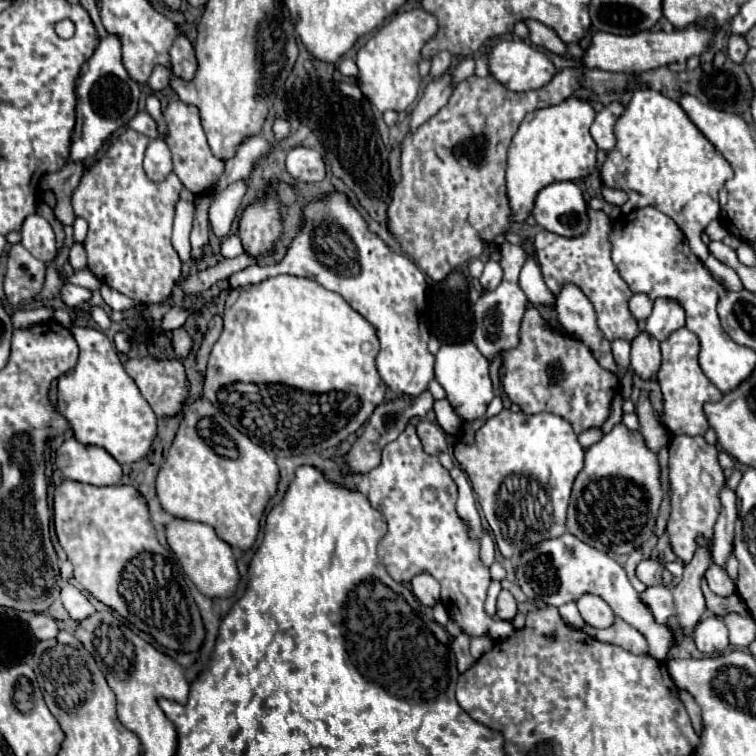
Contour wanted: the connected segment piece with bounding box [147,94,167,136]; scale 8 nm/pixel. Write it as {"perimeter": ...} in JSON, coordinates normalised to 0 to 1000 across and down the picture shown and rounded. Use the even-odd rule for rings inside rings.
{"perimeter":[[[202,124],[194,130],[194,148],[197,148],[200,156],[205,159],[205,164],[208,164],[208,175],[210,175],[213,180],[218,180],[218,177],[221,177],[218,156],[216,156],[216,148],[213,148],[213,138],[210,138],[210,132],[208,132]]]}

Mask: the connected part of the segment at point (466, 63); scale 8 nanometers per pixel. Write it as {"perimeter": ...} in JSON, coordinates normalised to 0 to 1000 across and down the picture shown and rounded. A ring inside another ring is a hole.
{"perimeter":[[[612,77],[604,87],[602,87],[602,95],[599,95],[599,108],[607,111],[610,106],[620,103],[628,98],[628,79],[626,77]]]}

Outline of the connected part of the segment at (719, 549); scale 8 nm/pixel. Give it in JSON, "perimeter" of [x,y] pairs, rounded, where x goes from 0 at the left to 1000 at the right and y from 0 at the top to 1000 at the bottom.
{"perimeter":[[[964,646],[954,648],[954,680],[943,698],[943,743],[954,751],[962,749],[962,738],[970,730],[972,709],[972,685],[975,685],[975,659]]]}

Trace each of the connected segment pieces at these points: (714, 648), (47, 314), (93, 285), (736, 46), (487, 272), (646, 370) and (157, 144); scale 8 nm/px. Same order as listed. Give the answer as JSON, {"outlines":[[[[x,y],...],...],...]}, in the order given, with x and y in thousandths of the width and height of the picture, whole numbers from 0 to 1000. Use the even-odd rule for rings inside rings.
{"outlines":[[[[951,815],[930,817],[919,831],[919,849],[927,862],[956,862],[964,854],[959,823]]],[[[65,405],[41,410],[41,413],[22,413],[22,423],[17,423],[17,431],[20,431],[20,434],[38,434],[38,431],[44,431],[44,429],[67,423],[67,421],[70,421],[70,413],[73,413],[73,410],[65,407]]],[[[107,357],[104,362],[97,362],[94,368],[83,368],[83,370],[91,370],[91,373],[97,373],[97,376],[110,378],[110,381],[118,381],[118,384],[134,381],[134,373],[131,373],[118,357]]],[[[970,45],[970,48],[964,50],[964,77],[967,77],[970,82],[980,85],[983,77],[985,77],[985,71],[988,71],[988,66],[991,66],[991,61],[988,61],[988,56],[985,56],[985,48]]],[[[647,344],[647,347],[642,349],[639,365],[636,365],[634,370],[636,370],[636,378],[639,378],[642,384],[655,384],[655,381],[663,376],[663,368],[665,368],[665,357],[663,357],[660,347]]],[[[853,437],[845,439],[835,450],[835,487],[843,492],[843,497],[858,503],[872,492],[872,484],[874,484],[872,452]]],[[[205,183],[200,185],[194,201],[192,201],[192,228],[202,241],[216,241],[226,228],[229,228],[229,214],[226,214],[226,198],[224,193],[213,185]]]]}

